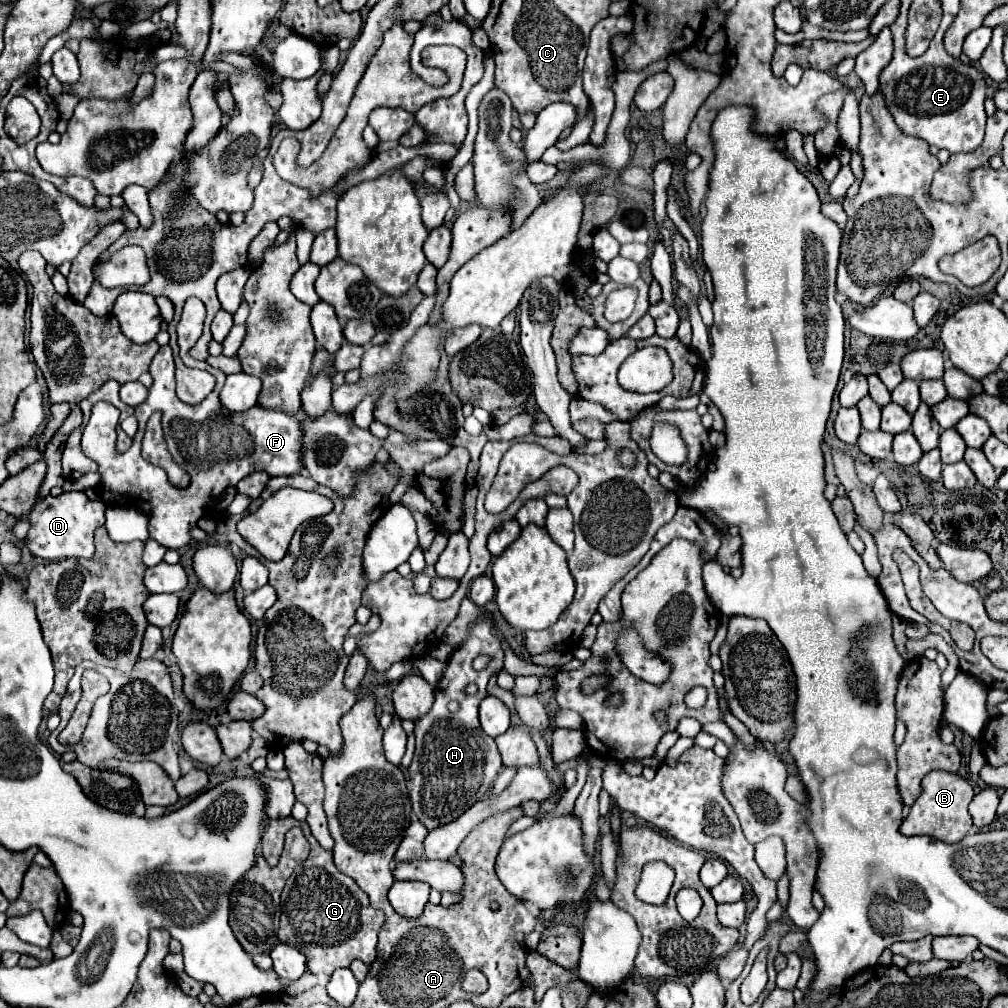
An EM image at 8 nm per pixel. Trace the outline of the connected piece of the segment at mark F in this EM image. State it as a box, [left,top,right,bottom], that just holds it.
[81,345,304,549]

